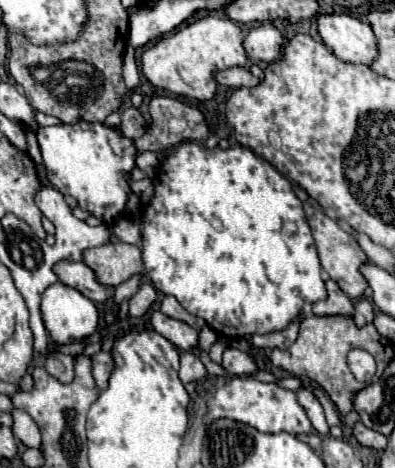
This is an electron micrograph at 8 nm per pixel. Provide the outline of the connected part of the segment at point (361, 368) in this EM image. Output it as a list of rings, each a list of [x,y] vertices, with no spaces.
[[[352,350],[352,352],[348,352],[348,368],[354,374],[362,374],[362,382],[368,384],[376,372],[376,362],[368,352]]]

